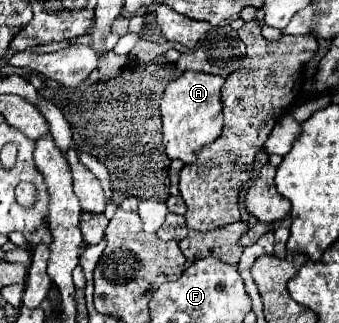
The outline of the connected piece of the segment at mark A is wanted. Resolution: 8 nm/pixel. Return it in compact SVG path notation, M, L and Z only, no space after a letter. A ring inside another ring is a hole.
M186 71L182 77L166 85L160 101L160 121L162 121L162 145L170 159L180 159L184 163L194 163L196 151L212 143L222 131L222 103L220 89L224 79L210 73Z

